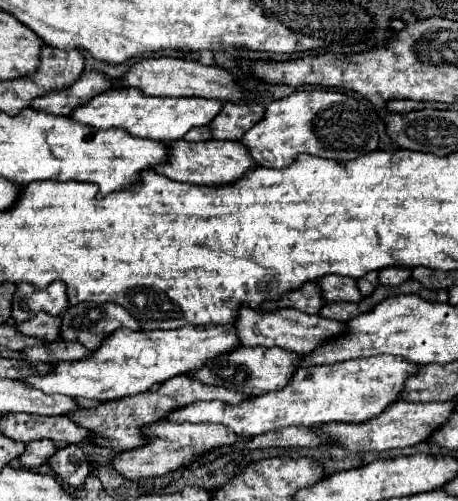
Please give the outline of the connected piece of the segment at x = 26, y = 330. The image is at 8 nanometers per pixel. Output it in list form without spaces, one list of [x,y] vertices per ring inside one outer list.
[[[38,313],[30,321],[16,325],[16,329],[22,331],[24,335],[32,335],[42,341],[56,341],[60,337],[58,327],[60,327],[60,315],[46,315],[46,313]]]

